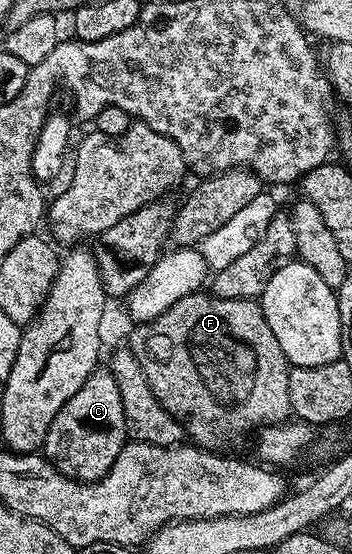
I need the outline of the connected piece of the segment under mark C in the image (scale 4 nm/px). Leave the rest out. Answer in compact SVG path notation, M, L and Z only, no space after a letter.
M97 369L85 385L61 405L61 413L53 417L41 451L65 477L76 479L78 483L96 483L113 469L113 461L128 441L125 409L121 405L117 381L110 369Z

